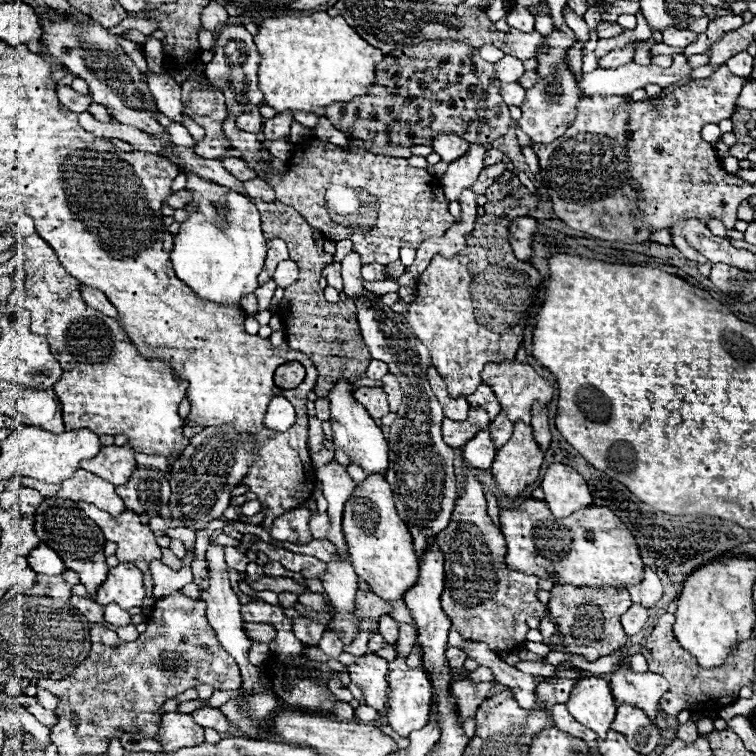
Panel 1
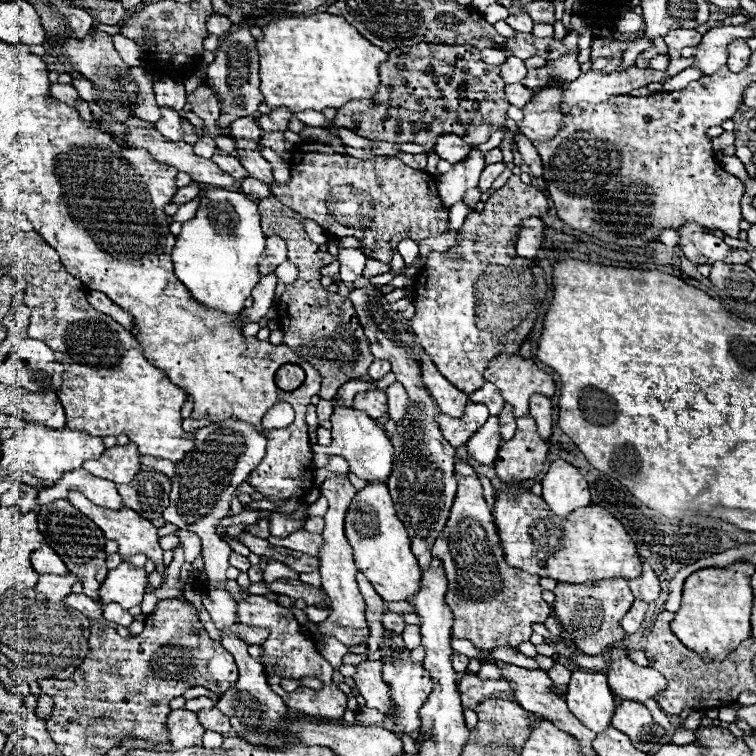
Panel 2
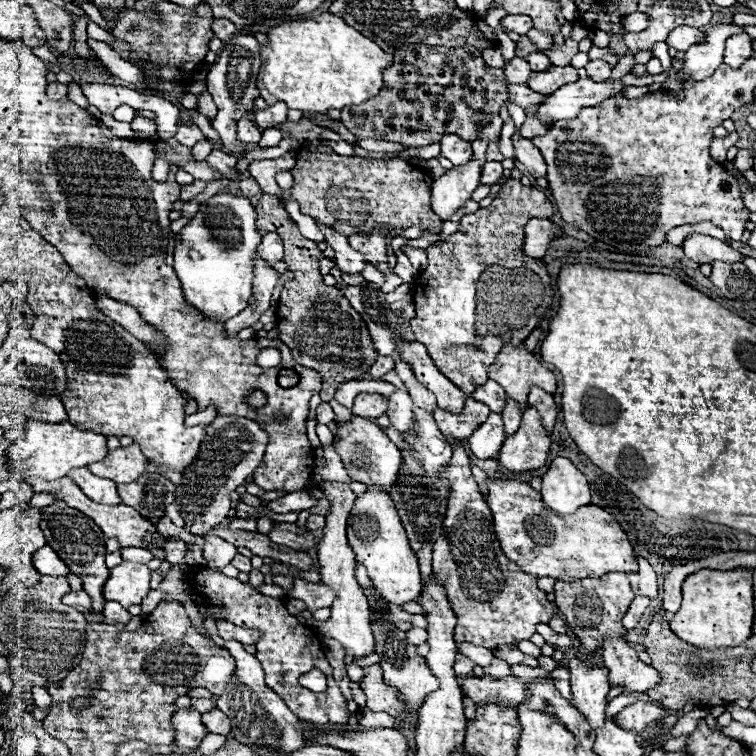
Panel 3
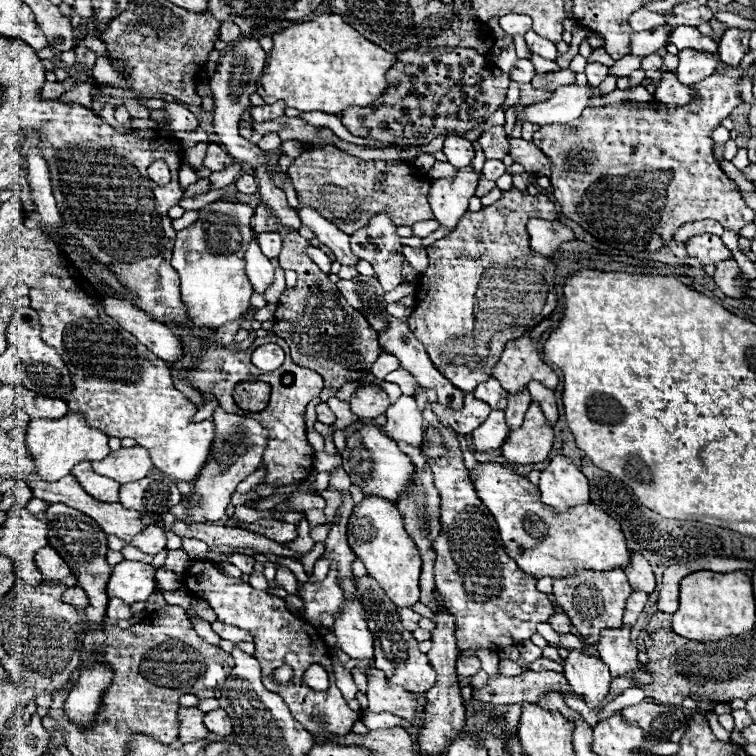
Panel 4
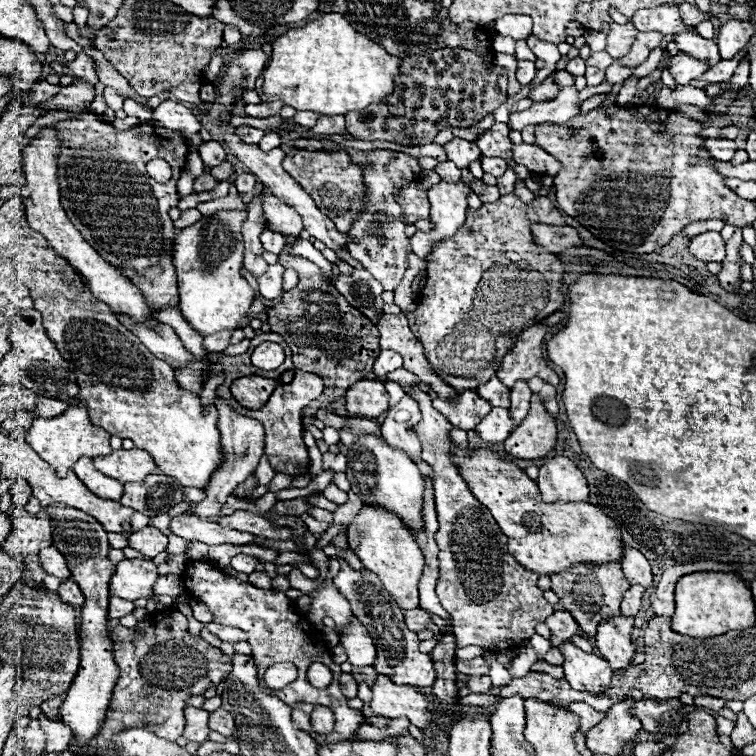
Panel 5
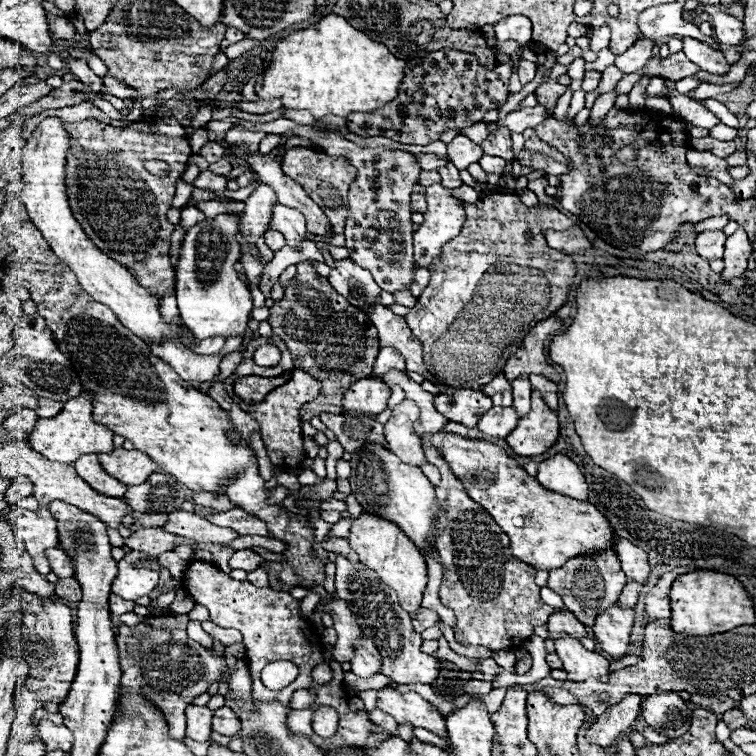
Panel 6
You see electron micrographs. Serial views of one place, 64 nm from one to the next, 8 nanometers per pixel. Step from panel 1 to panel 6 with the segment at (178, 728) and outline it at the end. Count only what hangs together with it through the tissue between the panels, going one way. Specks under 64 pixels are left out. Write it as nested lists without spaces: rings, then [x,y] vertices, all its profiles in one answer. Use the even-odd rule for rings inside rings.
[[[188,706],[186,708],[186,736],[198,742],[206,742],[212,732],[212,710],[206,706]]]

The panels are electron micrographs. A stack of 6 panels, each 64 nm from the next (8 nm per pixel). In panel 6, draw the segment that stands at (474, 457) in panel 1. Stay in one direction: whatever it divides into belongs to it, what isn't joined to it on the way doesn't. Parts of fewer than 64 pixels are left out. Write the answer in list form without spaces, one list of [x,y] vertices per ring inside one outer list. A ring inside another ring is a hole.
[[[494,406],[480,418],[478,430],[482,430],[492,438],[506,438],[516,428],[516,422],[518,422],[518,414],[514,408]]]

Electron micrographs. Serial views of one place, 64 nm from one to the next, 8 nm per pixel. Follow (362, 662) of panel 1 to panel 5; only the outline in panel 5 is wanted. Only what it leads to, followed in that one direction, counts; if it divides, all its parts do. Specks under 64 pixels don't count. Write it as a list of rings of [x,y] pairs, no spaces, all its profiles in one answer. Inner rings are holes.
[[[378,674],[372,684],[370,708],[376,714],[388,718],[408,718],[410,724],[418,728],[428,728],[436,720],[436,712],[430,708],[430,702],[418,694],[412,686],[396,686],[388,676]]]

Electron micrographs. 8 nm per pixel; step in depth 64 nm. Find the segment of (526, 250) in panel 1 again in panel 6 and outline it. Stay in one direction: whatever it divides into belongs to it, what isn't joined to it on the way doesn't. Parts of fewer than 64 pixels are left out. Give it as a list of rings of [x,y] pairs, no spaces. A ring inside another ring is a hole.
[[[578,226],[568,228],[564,232],[544,230],[544,238],[546,238],[550,248],[554,248],[558,252],[566,252],[566,254],[572,254],[572,252],[576,252],[580,248],[592,248],[590,240],[584,236],[584,232]]]

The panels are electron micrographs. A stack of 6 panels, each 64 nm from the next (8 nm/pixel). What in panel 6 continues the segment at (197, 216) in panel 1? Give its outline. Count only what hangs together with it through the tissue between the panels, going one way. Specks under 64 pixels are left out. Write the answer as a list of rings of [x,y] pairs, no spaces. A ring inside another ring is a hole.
[[[220,214],[216,218],[206,218],[198,222],[196,226],[190,226],[184,234],[184,240],[182,240],[184,248],[180,246],[180,250],[184,252],[184,258],[180,256],[176,262],[176,298],[178,298],[178,310],[184,324],[190,328],[190,332],[198,340],[206,340],[212,336],[224,336],[224,338],[244,336],[246,332],[246,324],[250,320],[248,316],[252,312],[252,294],[246,282],[234,270],[234,264],[240,260],[240,250],[242,250],[240,242],[236,240],[238,222],[240,218],[234,214]]]

